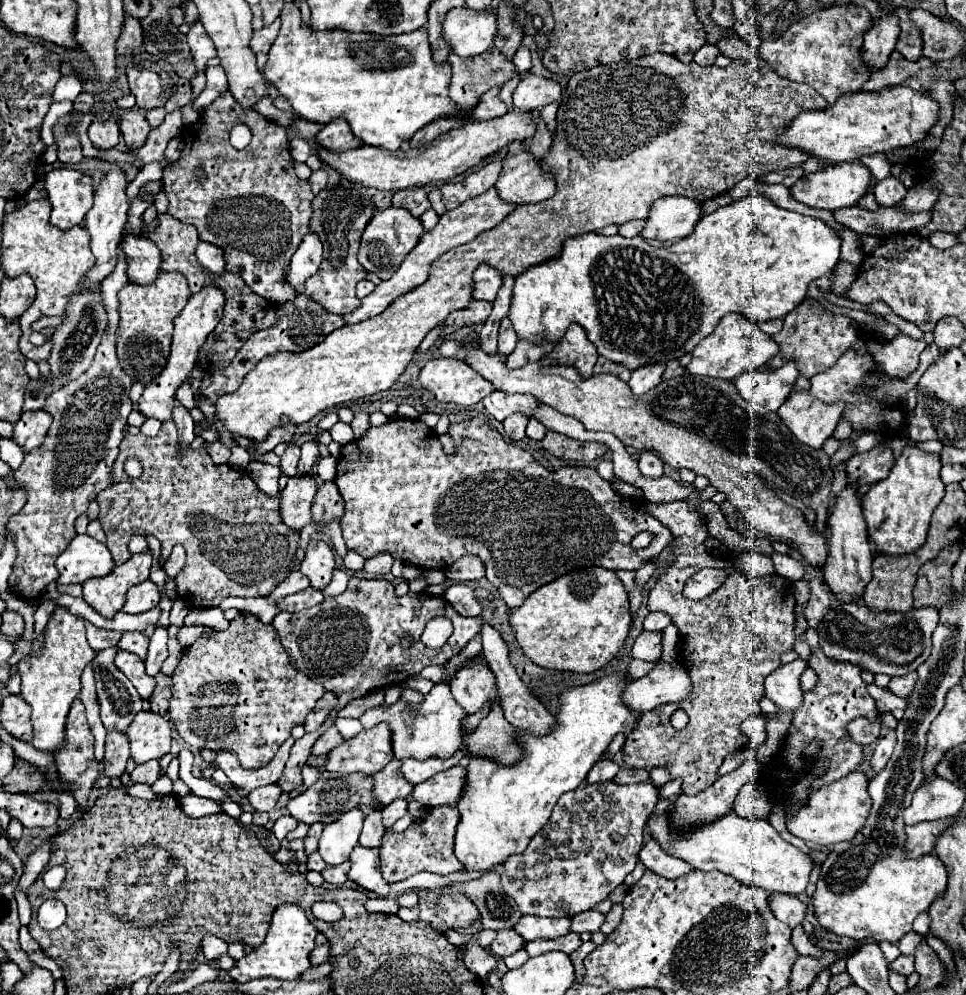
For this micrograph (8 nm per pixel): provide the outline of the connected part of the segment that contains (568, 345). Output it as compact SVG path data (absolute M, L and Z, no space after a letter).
M573 324L569 326L569 330L565 332L561 344L557 344L553 348L553 352L547 356L547 362L543 362L543 366L553 366L553 364L561 364L561 366L573 366L579 370L581 378L591 378L593 376L593 366L597 362L597 350L587 342L587 334L581 326Z

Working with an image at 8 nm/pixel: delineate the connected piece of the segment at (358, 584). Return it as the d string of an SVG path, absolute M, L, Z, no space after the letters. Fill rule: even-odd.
M351 578L343 594L325 598L323 604L299 612L279 612L273 620L273 628L279 634L281 644L291 658L291 664L313 680L319 680L323 688L333 692L339 700L319 730L307 732L303 738L295 740L285 770L277 780L281 792L289 794L303 782L301 768L311 754L311 746L335 722L337 712L347 706L347 702L365 696L371 690L399 684L399 680L403 682L411 674L419 674L425 666L443 666L445 662L449 662L451 656L459 654L463 646L481 630L481 618L459 616L443 596L431 596L427 592L409 592L405 596L395 596L393 584L387 580ZM437 616L451 618L455 630L441 648L433 650L421 642L421 632L427 622ZM403 636L409 636L413 640L407 650L401 648Z

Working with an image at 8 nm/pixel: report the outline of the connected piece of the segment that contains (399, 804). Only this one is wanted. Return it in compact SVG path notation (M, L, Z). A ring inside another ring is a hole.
M399 798L399 800L391 802L389 806L383 808L383 826L391 828L401 816L405 816L405 812L407 812L407 800Z

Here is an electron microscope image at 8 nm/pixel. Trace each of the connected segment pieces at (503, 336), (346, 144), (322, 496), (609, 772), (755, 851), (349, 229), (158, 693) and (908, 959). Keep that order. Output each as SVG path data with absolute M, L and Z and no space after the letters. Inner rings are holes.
M503 318L501 320L501 328L499 328L499 346L497 346L497 352L501 356L509 356L515 350L515 344L517 344L517 334L515 334L515 330L511 326L511 320Z
M337 118L333 122L329 122L317 136L315 136L317 144L331 150L331 152L345 152L351 148L359 148L363 142L351 132L351 126L343 120Z
M325 482L317 490L311 512L313 512L313 522L319 526L325 526L337 518L343 518L345 508L343 508L341 494L339 494L335 482Z
M599 760L593 764L593 768L587 774L587 784L597 784L597 782L607 782L613 780L615 774L619 772L619 766L611 760Z
M665 810L647 818L649 834L667 854L677 856L703 872L719 870L723 874L731 874L747 886L761 888L769 894L781 892L797 896L805 892L813 868L811 858L797 850L793 844L785 842L769 822L747 820L731 810L729 814L725 814L725 818L719 818L717 822L709 822L705 826L695 826L681 832L669 824L669 814L671 810Z
M347 180L327 186L313 198L313 218L309 228L323 240L323 262L315 276L305 282L305 294L319 302L327 312L349 314L361 306L361 300L355 296L355 284L367 278L365 268L357 262L357 250L361 234L369 220L375 214L375 202L363 194L363 186Z
M157 674L155 682L157 682L155 692L149 698L151 710L157 712L157 714L165 714L167 708L169 708L169 700L171 700L171 678L163 676L163 674Z
M899 956L895 962L891 962L889 964L889 968L891 970L895 970L895 972L899 972L899 974L903 974L903 976L909 976L909 974L913 974L915 972L915 968L913 968L913 956Z

